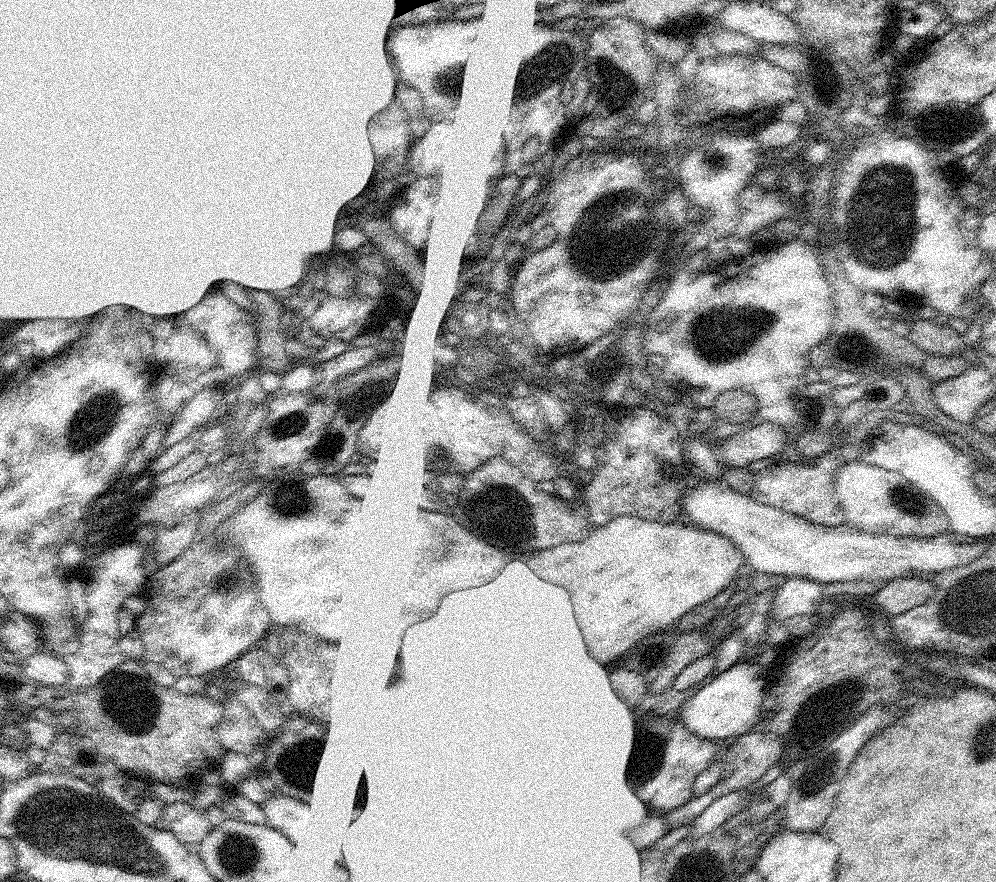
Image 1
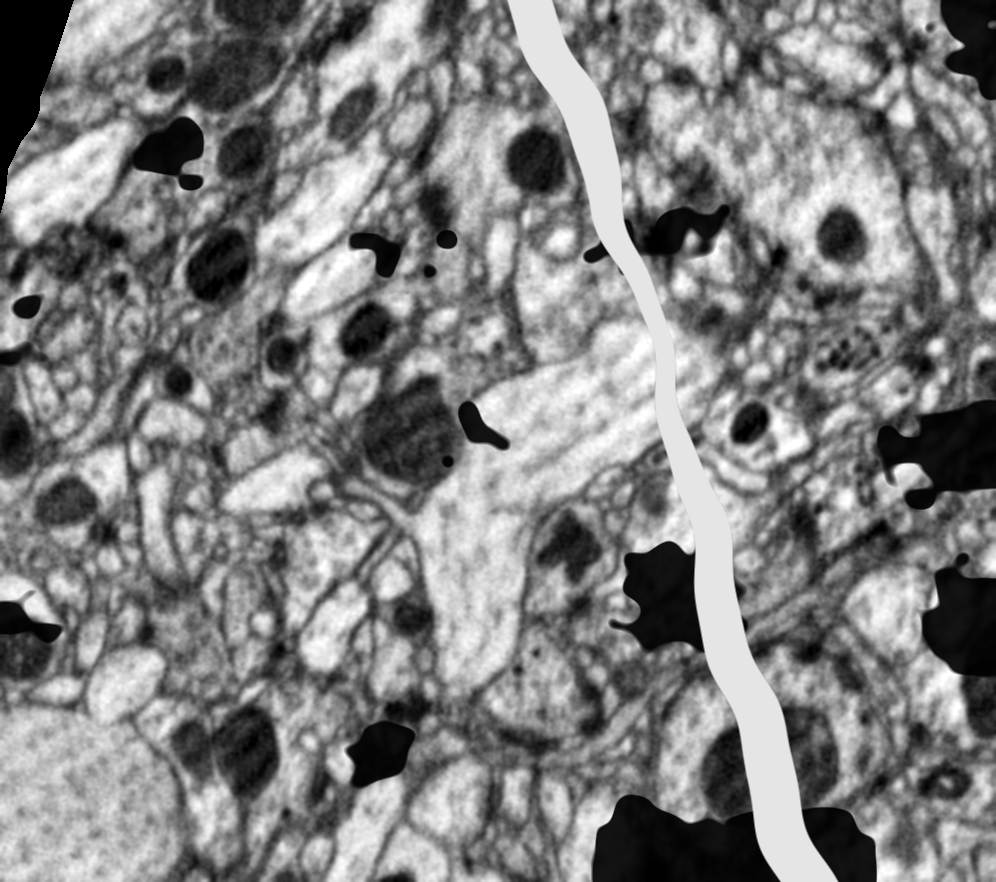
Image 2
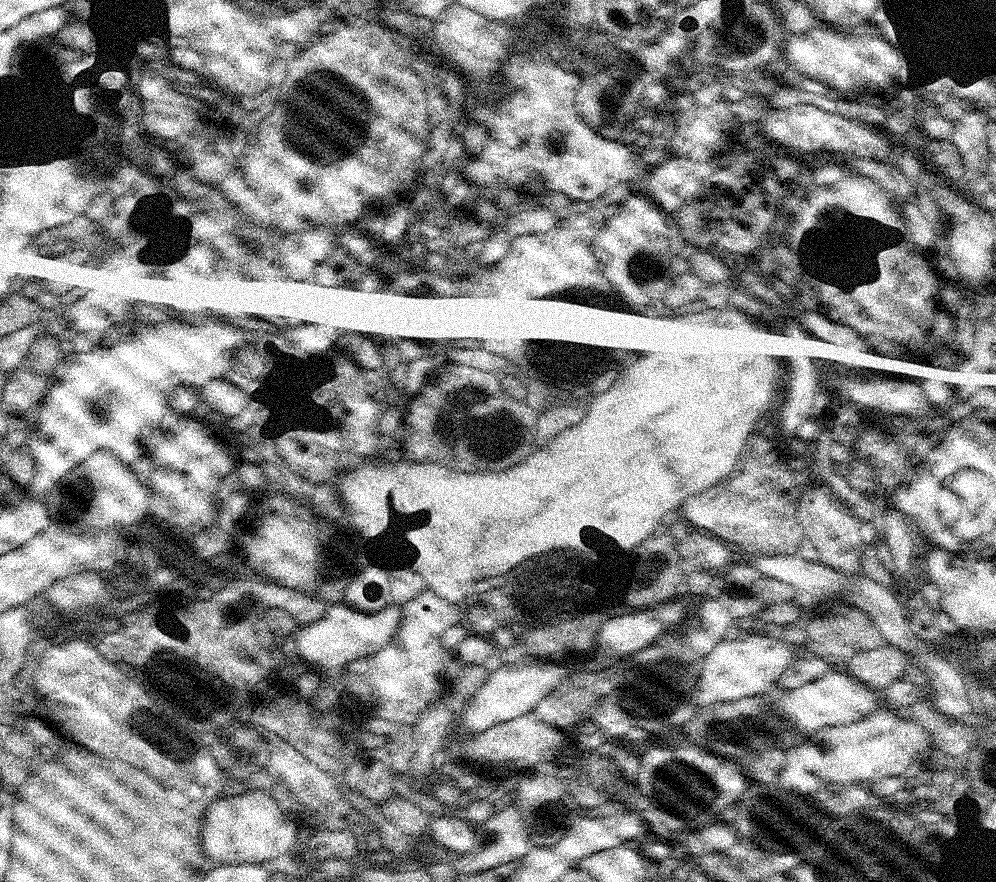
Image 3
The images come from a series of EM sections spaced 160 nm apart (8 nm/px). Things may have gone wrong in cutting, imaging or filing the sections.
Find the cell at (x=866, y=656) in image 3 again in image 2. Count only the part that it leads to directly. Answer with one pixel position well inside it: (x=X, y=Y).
(x=406, y=126)

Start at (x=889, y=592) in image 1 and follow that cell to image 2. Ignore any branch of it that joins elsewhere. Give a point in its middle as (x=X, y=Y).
(x=316, y=855)

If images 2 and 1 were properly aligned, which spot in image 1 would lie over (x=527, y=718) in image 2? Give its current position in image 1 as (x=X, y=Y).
(x=684, y=478)

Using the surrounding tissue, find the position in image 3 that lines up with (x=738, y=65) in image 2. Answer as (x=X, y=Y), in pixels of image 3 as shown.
(x=955, y=391)

